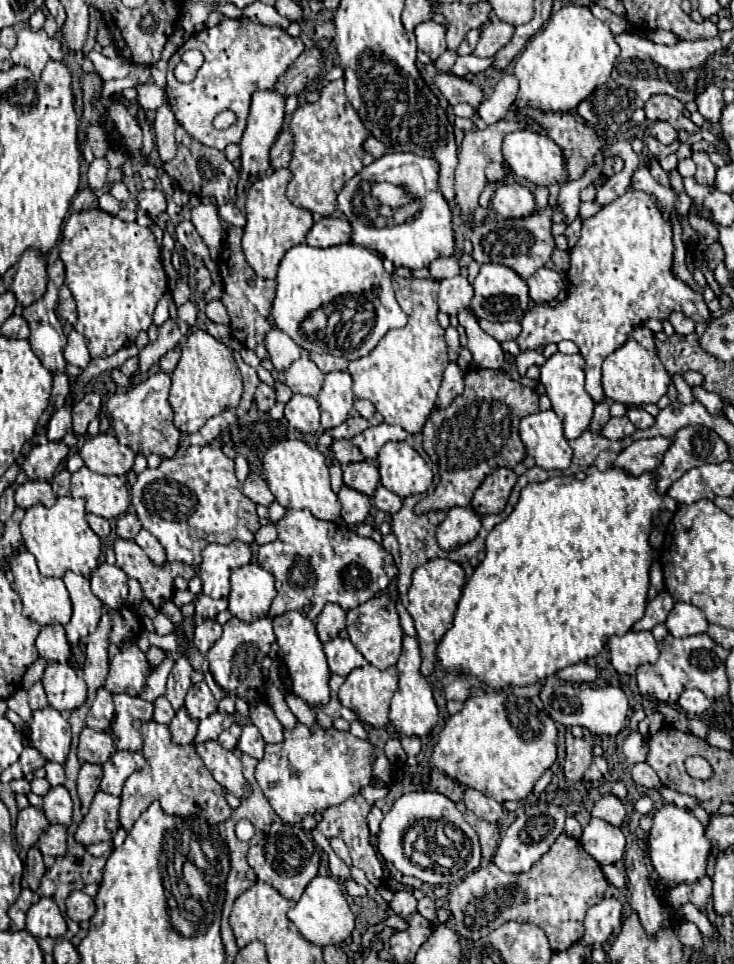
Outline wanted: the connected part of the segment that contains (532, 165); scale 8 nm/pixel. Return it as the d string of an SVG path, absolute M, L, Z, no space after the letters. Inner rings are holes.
M531 129L509 133L503 141L503 157L517 177L545 187L559 183L565 173L565 159L559 145Z

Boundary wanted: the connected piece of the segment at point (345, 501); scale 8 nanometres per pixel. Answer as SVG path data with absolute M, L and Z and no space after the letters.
M343 485L337 493L343 509L341 509L341 519L353 527L357 523L361 523L367 513L369 513L369 507L371 507L371 499L365 495L365 493L359 493L347 485Z

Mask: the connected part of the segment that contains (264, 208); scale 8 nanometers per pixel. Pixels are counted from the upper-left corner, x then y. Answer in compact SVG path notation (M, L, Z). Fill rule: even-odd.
M277 169L271 175L255 181L247 191L247 203L245 203L247 225L243 235L243 253L255 275L263 279L275 279L283 255L293 245L305 243L305 235L313 225L311 211L291 205L291 201L285 197L285 187L289 179L291 179L289 169Z

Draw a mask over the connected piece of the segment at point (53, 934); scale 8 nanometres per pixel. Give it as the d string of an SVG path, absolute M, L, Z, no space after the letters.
M41 897L39 903L35 903L29 909L27 923L29 923L29 933L37 939L43 939L43 937L59 939L67 931L65 919L51 897Z

